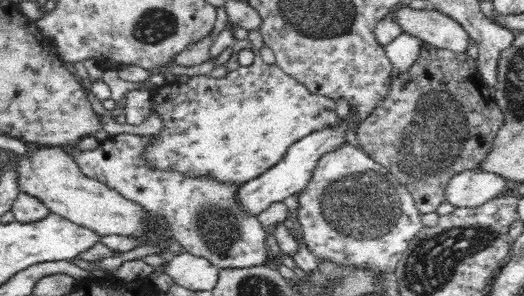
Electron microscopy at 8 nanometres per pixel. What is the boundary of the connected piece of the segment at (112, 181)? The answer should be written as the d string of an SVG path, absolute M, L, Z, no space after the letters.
M117 134L117 136L103 137L99 146L93 149L79 149L79 146L72 144L69 146L69 152L85 176L101 181L125 199L141 205L148 212L164 216L169 223L169 229L173 231L173 238L180 242L185 252L206 258L220 269L265 266L268 260L266 232L255 217L245 215L243 209L239 207L235 199L235 190L240 186L237 183L219 183L209 177L193 179L181 173L151 170L146 166L143 156L145 153L143 148L147 146L149 139L147 136Z

